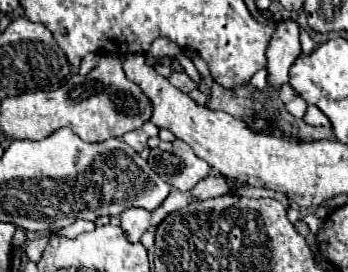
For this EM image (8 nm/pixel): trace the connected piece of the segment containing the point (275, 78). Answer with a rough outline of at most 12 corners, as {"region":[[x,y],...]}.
{"region":[[278,23],[268,45],[268,83],[280,91],[300,57],[300,29]]}

